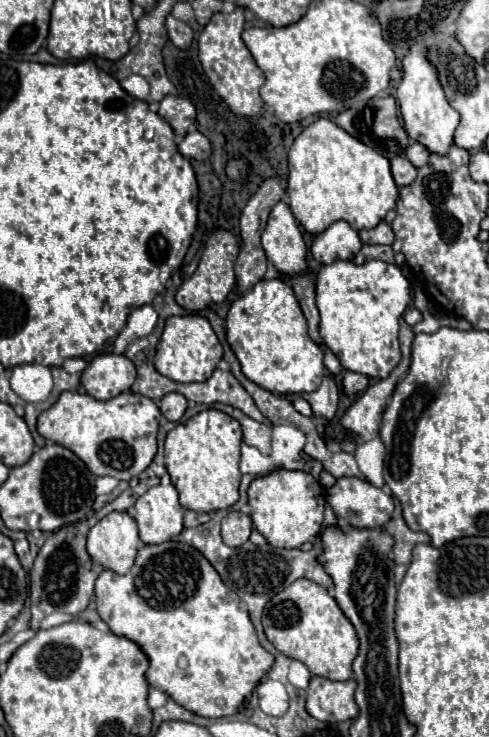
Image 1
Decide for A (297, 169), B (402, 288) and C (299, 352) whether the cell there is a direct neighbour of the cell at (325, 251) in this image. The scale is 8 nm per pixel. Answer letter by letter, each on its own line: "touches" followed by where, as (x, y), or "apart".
A: touches (336, 221)
B: touches (334, 261)
C: apart

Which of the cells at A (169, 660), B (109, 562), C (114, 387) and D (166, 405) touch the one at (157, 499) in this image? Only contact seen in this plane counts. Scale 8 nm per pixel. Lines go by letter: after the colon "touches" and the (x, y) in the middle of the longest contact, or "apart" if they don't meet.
A: touches (158, 543)
B: touches (137, 528)
C: apart
D: apart

